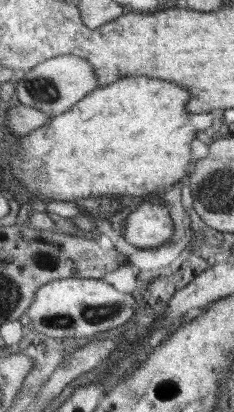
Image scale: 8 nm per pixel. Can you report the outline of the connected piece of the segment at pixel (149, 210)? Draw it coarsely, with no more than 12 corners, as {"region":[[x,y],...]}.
{"region":[[144,202],[124,222],[124,238],[140,249],[175,233],[169,208]]}

